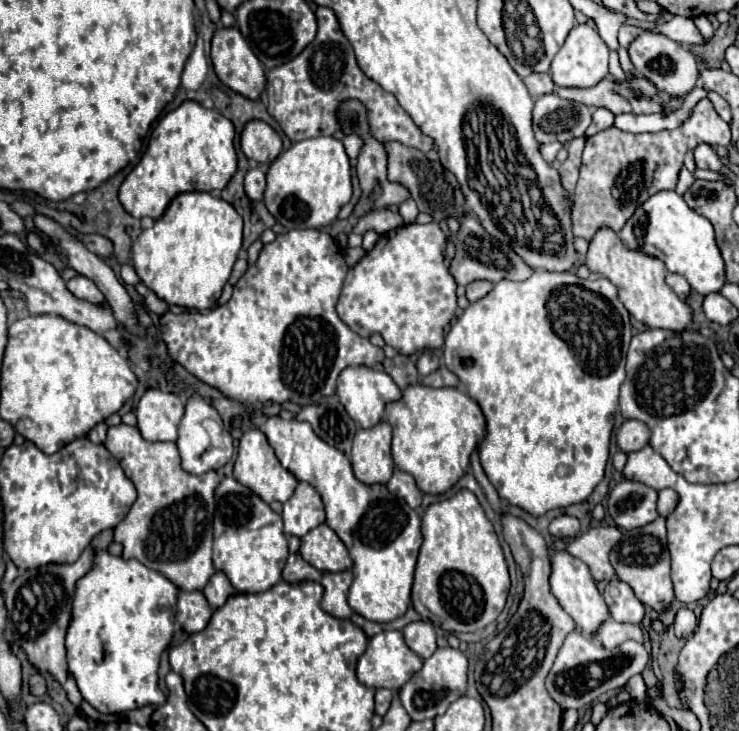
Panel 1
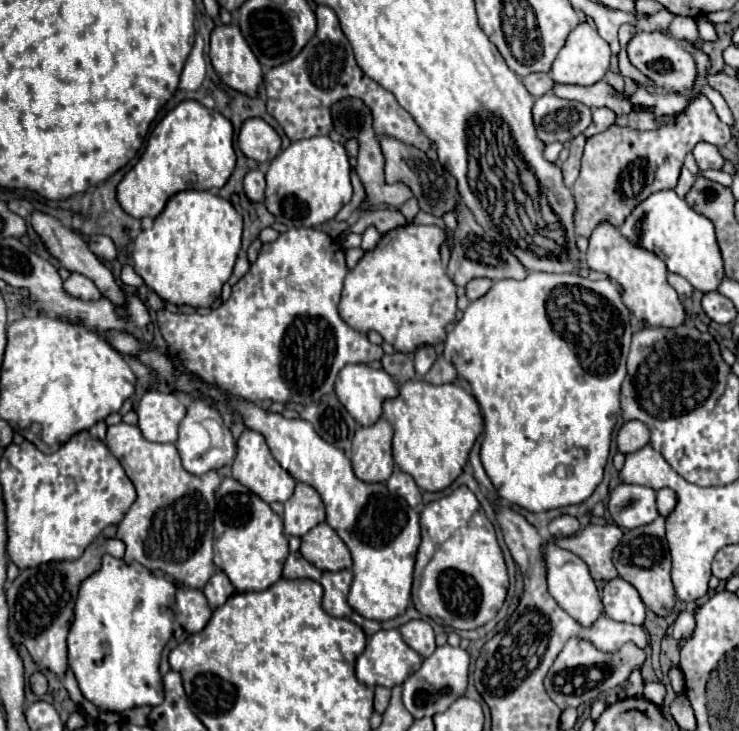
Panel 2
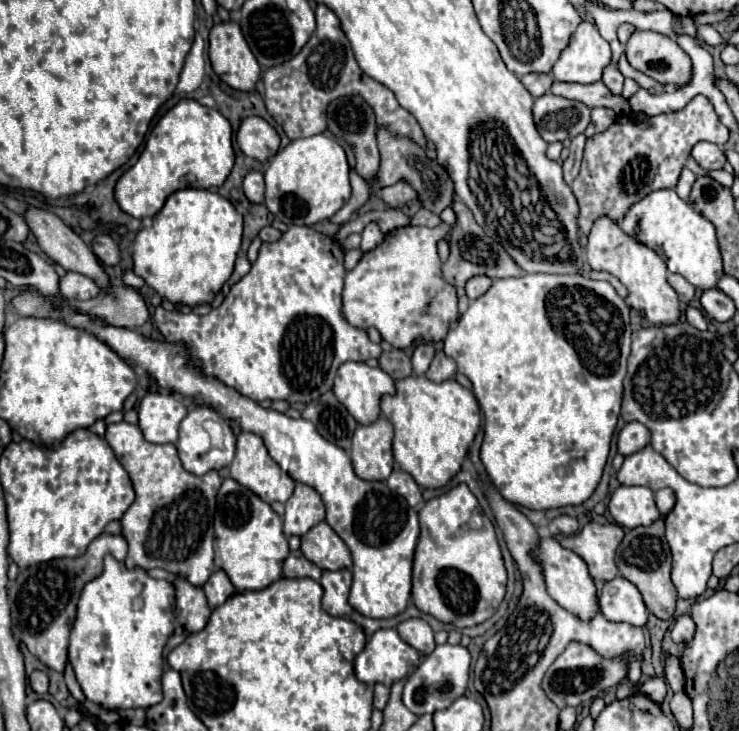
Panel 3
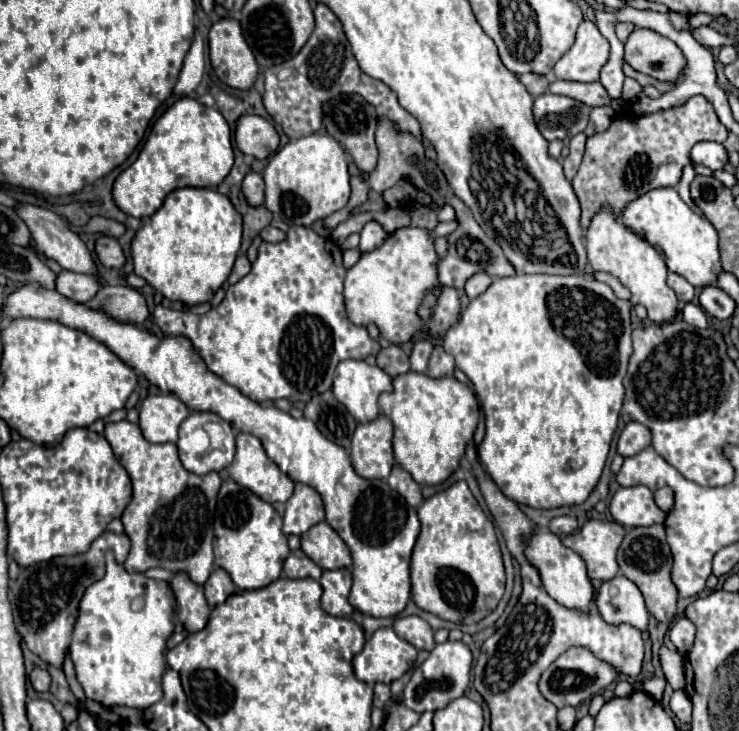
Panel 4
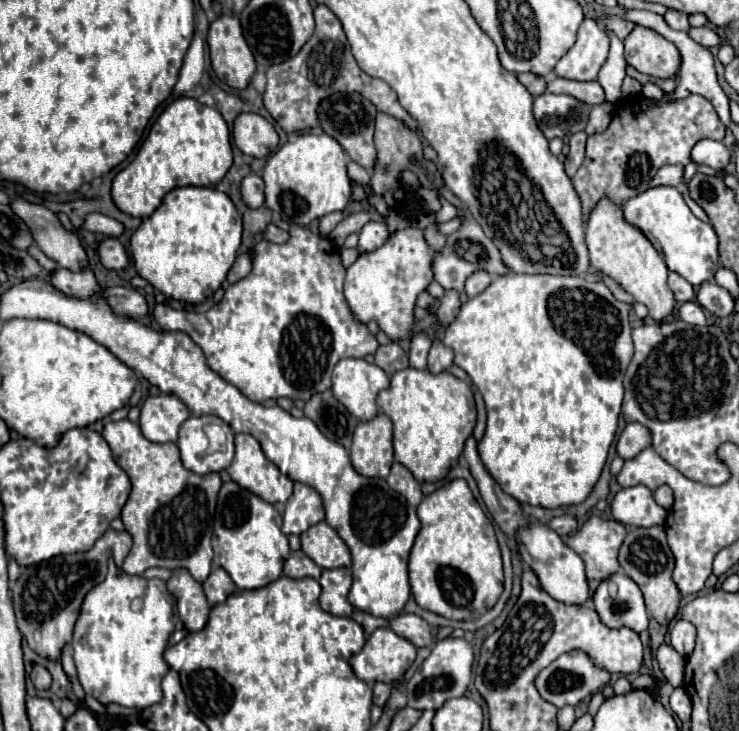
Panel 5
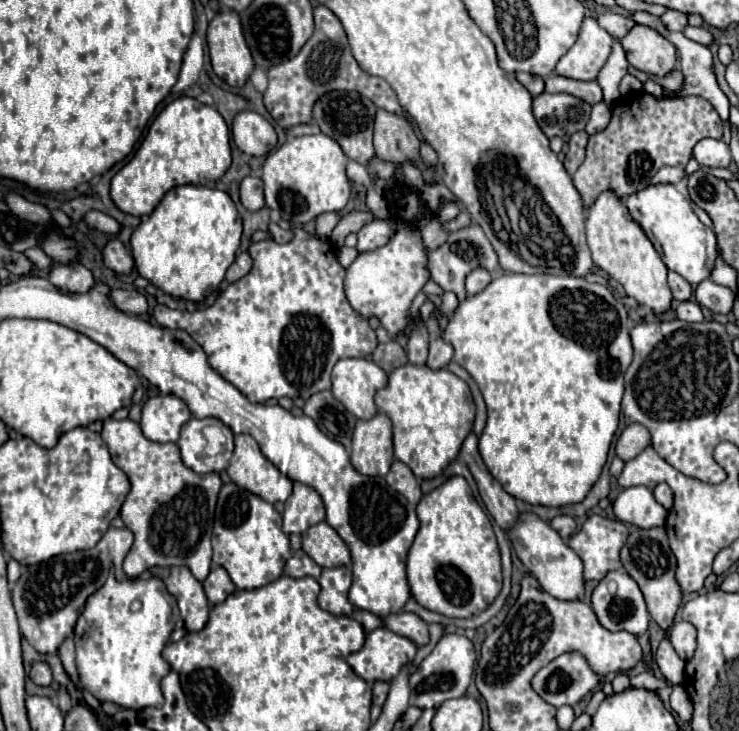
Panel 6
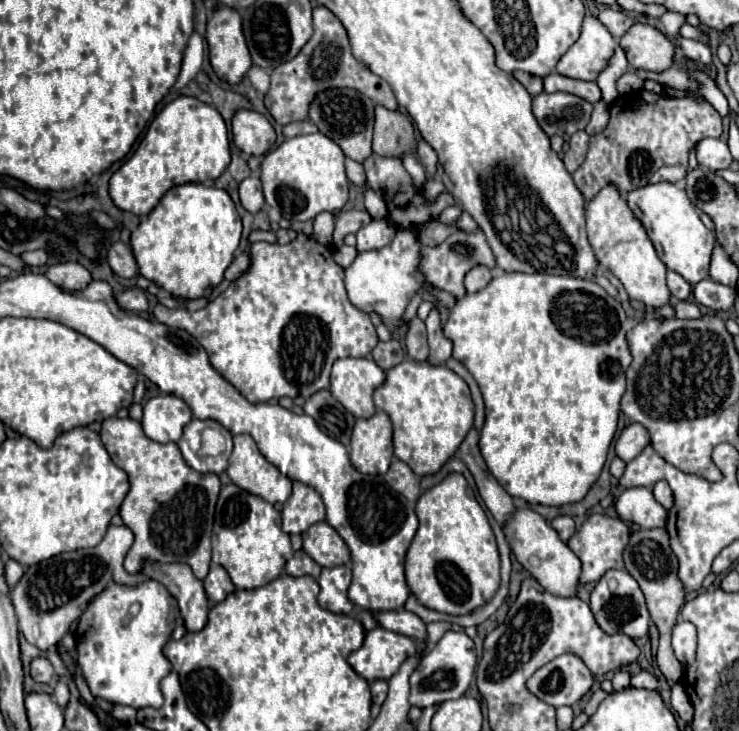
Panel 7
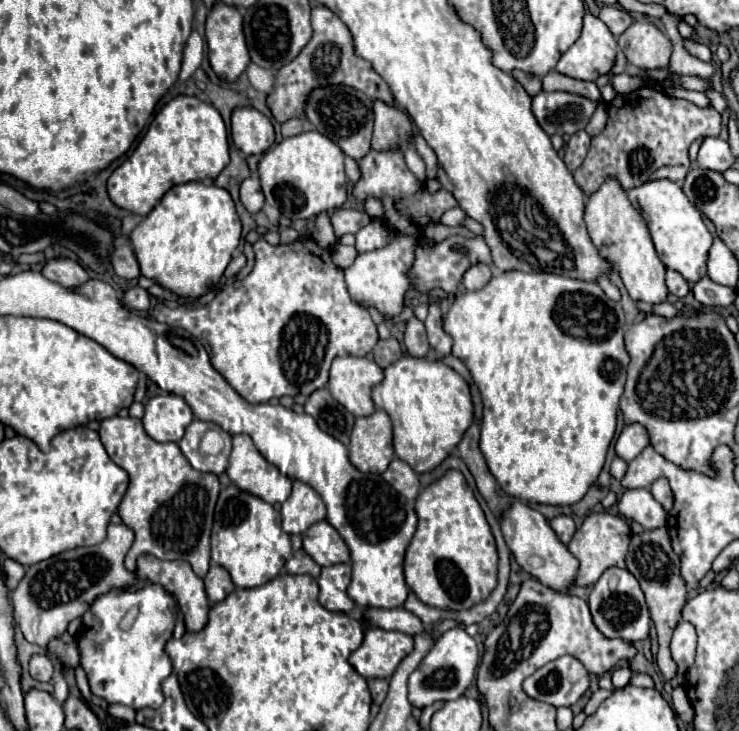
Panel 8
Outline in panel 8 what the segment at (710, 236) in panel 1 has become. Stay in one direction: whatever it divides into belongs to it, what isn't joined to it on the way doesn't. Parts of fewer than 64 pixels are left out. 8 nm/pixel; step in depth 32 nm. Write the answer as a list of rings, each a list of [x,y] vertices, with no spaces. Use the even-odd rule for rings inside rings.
[[[654,180],[642,184],[640,188],[628,190],[628,198],[638,210],[638,214],[644,218],[664,266],[680,272],[690,284],[696,284],[700,278],[704,278],[708,266],[708,252],[712,246],[712,234],[702,222],[702,214],[688,200],[684,190],[676,182]]]

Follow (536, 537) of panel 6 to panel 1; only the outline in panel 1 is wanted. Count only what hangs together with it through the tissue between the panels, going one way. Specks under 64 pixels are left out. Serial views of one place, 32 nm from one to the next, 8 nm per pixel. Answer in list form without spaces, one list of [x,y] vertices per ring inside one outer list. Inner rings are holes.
[[[554,552],[552,556],[552,574],[550,574],[550,588],[552,594],[558,598],[560,606],[574,618],[576,626],[586,636],[596,636],[600,626],[610,618],[610,610],[602,598],[602,594],[596,588],[596,582],[592,580],[592,574],[588,572],[588,566],[582,560],[576,560],[568,552]]]

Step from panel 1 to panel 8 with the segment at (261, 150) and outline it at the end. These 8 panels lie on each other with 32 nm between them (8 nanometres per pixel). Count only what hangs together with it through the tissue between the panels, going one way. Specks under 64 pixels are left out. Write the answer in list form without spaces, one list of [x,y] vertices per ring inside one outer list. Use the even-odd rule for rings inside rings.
[[[236,108],[230,122],[232,142],[244,154],[264,154],[274,144],[274,128],[270,120],[254,108]]]

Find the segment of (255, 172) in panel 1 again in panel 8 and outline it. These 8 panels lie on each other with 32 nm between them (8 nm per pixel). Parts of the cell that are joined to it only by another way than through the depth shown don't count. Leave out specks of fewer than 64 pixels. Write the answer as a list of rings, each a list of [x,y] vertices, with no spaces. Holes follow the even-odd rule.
[[[250,176],[240,184],[240,200],[244,204],[244,208],[252,214],[256,214],[258,210],[262,210],[264,206],[264,194],[260,188],[260,180]]]

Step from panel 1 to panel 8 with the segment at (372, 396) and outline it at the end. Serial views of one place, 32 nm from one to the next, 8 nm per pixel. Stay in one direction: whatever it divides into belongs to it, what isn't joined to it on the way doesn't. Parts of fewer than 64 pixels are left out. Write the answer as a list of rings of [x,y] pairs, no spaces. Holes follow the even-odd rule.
[[[336,358],[330,370],[328,390],[354,416],[370,416],[374,412],[372,388],[384,380],[382,368],[368,358]]]

